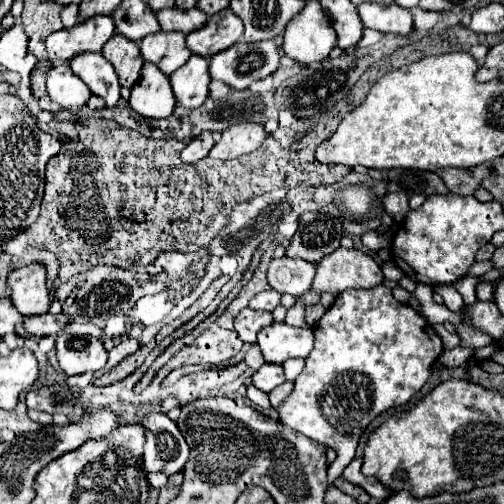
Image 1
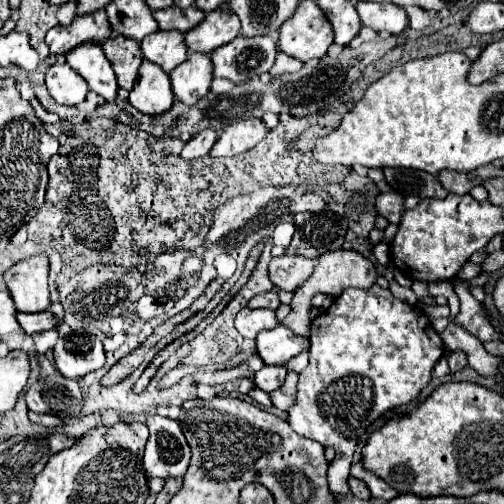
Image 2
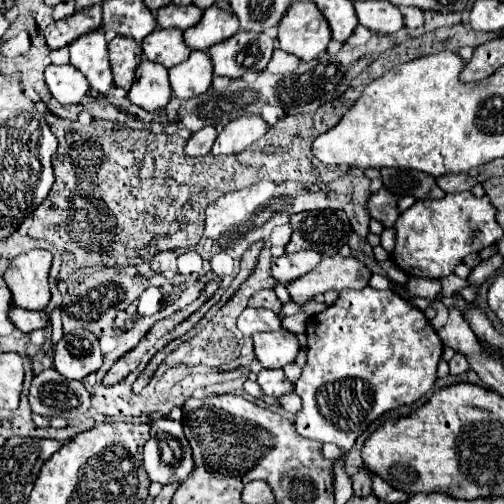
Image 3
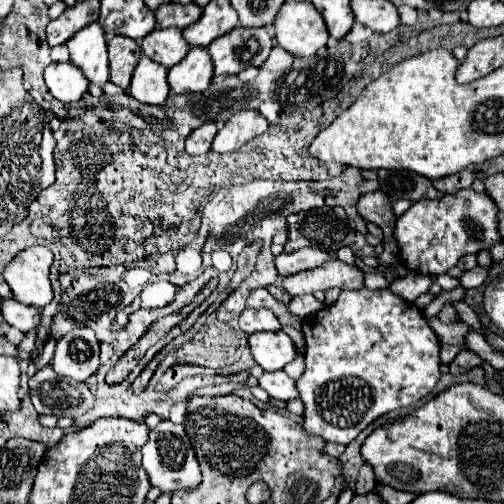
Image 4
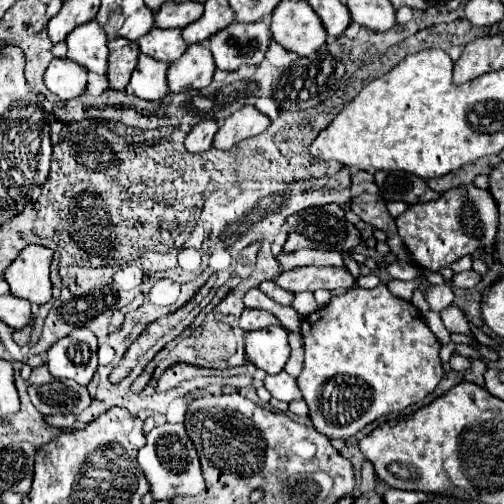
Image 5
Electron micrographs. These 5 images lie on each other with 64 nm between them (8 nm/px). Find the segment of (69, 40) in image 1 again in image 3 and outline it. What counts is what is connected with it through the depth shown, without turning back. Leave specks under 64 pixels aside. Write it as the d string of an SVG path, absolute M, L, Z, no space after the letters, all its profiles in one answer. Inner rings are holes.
M94 4L92 8L74 12L72 16L50 24L46 28L44 36L46 36L48 46L54 50L54 48L68 46L72 40L76 40L78 36L82 36L90 30L100 28L100 22L102 22L102 8L100 8L100 4L98 6Z

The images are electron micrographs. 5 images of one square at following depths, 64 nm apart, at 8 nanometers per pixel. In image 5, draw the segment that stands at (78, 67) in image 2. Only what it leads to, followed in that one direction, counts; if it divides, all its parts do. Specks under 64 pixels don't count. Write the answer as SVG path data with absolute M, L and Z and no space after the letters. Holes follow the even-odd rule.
M90 20L88 24L74 28L68 34L68 58L82 64L86 70L96 74L106 74L106 58L108 58L108 38L106 32Z

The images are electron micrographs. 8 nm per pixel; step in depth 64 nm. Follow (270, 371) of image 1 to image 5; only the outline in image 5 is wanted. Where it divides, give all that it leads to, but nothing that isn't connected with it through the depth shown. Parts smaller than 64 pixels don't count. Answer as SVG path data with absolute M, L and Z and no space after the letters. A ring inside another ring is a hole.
M280 372L278 376L266 376L264 378L264 386L270 390L270 394L276 400L284 400L284 402L292 402L292 400L300 400L300 388L296 378L288 376L286 372Z

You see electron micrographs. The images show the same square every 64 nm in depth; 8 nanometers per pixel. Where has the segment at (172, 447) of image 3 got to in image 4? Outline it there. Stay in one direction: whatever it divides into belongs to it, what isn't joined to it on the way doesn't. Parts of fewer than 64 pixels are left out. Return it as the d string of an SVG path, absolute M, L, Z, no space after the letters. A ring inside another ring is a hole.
M164 420L164 422L158 422L158 426L150 430L148 442L142 446L142 466L150 476L150 484L158 488L162 494L178 492L178 490L192 490L192 488L198 488L200 484L200 466L182 424Z

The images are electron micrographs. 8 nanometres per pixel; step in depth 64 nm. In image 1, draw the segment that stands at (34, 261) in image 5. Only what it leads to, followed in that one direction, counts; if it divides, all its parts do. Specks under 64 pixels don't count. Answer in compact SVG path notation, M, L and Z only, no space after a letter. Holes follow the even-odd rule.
M38 262L16 268L8 274L12 302L22 316L46 314L50 308L50 294L46 288L46 268Z

